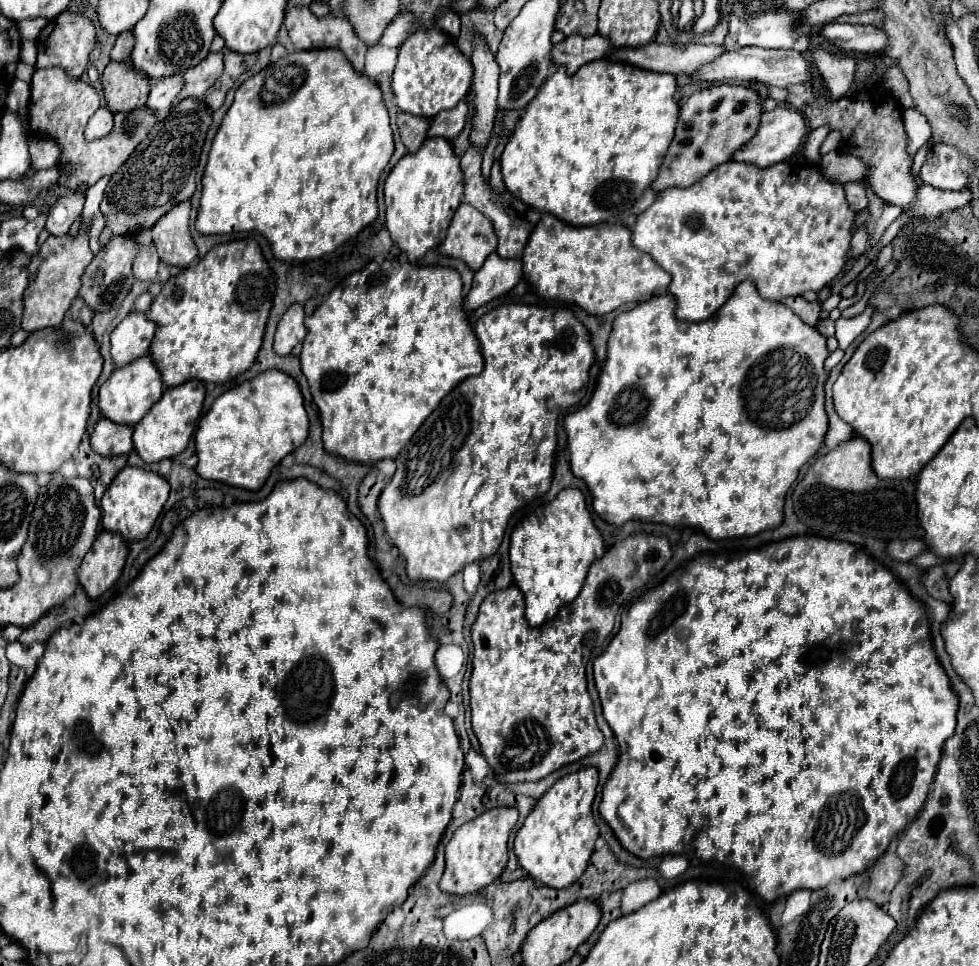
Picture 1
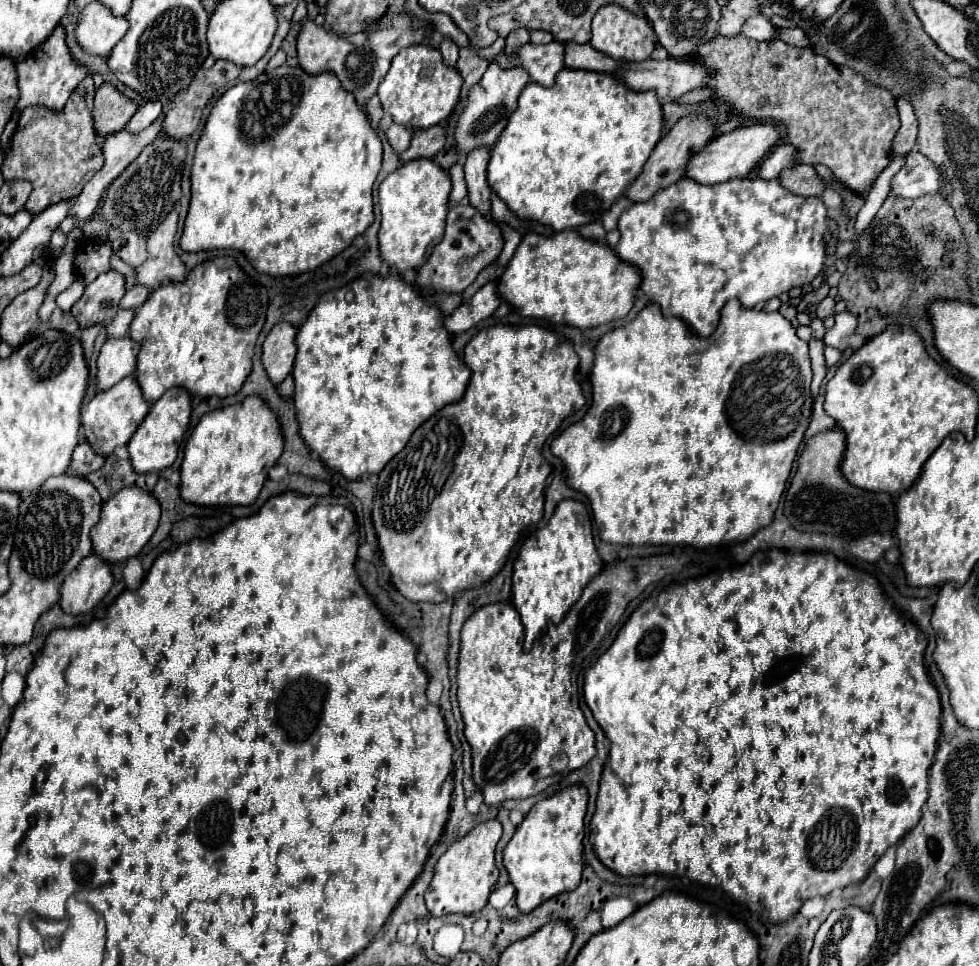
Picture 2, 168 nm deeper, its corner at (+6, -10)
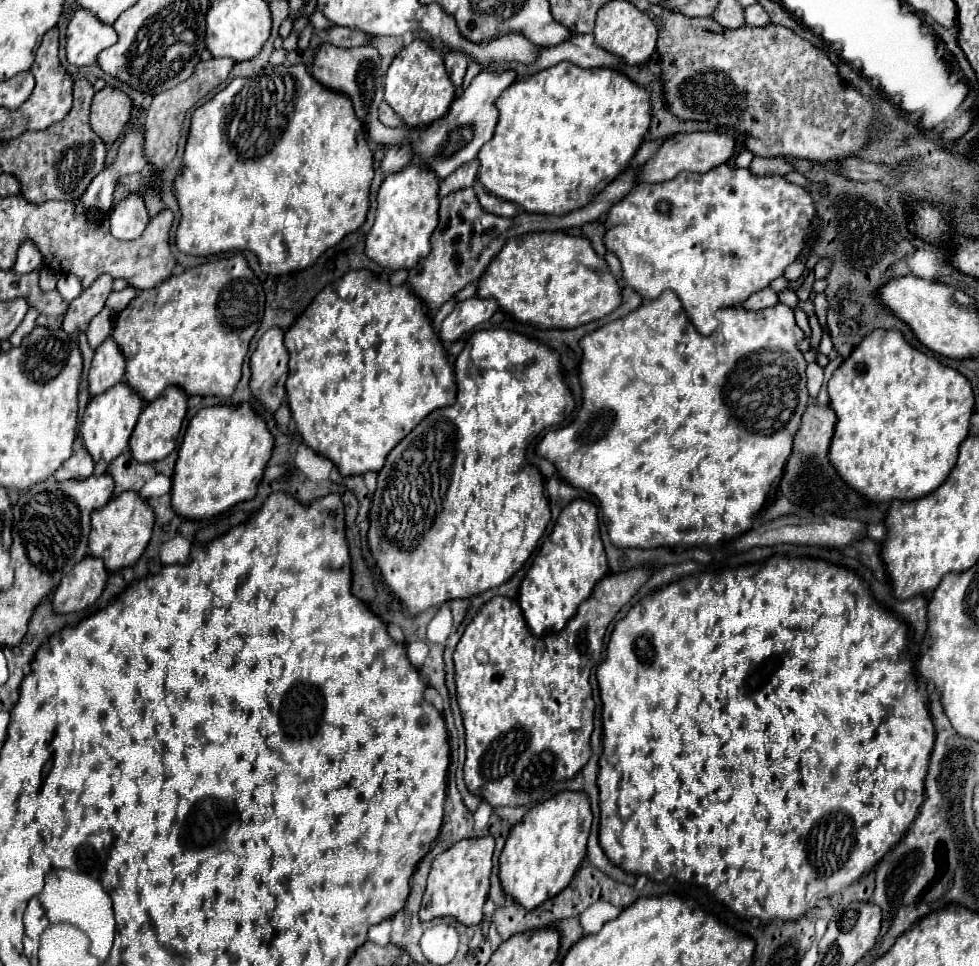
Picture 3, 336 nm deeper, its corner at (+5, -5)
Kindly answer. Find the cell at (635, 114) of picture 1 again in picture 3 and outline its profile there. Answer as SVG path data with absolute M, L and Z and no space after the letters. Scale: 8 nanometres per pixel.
M571 62L517 80L501 94L497 108L499 124L493 138L479 152L477 176L491 194L521 206L525 212L551 216L565 216L593 202L627 168L651 126L651 100L643 86L619 70L583 70Z

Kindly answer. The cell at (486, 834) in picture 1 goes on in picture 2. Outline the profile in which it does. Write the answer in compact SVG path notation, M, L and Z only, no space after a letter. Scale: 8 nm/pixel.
M492 819L480 823L464 839L452 843L452 847L448 847L448 851L436 861L434 879L428 891L424 893L426 907L434 917L442 917L450 913L472 915L478 913L488 903L492 887L498 881L498 867L494 865L494 849L500 835L502 835L500 821Z

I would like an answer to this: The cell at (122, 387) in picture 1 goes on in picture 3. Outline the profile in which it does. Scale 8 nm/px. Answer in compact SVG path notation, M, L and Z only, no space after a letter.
M119 382L117 386L111 386L105 394L91 398L91 402L87 404L85 414L83 414L81 436L83 436L83 446L87 448L87 452L91 454L91 458L95 462L99 462L99 460L111 462L127 448L129 436L137 424L141 410L143 410L143 400L125 382Z

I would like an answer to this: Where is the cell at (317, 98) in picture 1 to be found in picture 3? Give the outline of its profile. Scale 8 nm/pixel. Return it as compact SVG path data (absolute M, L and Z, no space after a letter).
M303 64L271 66L255 76L235 78L223 90L219 90L209 102L199 106L191 118L183 162L185 162L183 170L175 178L175 184L173 184L179 210L181 210L181 224L175 232L175 244L181 252L191 254L191 256L211 256L211 254L249 250L257 256L261 270L267 274L285 274L285 272L305 270L313 266L315 260L327 248L333 248L335 244L343 240L343 236L355 232L365 222L367 212L369 212L369 186L371 186L375 172L373 172L373 150L367 144L363 124L353 112L351 98L341 92L333 92L325 88L321 82L317 82L311 76L311 72Z

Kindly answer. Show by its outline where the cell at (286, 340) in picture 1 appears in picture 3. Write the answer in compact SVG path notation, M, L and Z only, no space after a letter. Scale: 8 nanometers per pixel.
M267 330L251 356L251 392L265 408L277 410L285 402L285 380L289 372L289 352L283 344L283 330Z

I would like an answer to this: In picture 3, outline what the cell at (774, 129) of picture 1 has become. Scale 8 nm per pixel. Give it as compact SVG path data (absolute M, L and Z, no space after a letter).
M691 132L691 134L675 134L669 138L659 152L643 166L641 182L665 182L675 178L679 172L695 172L705 174L721 164L729 164L735 158L735 138L729 132Z

